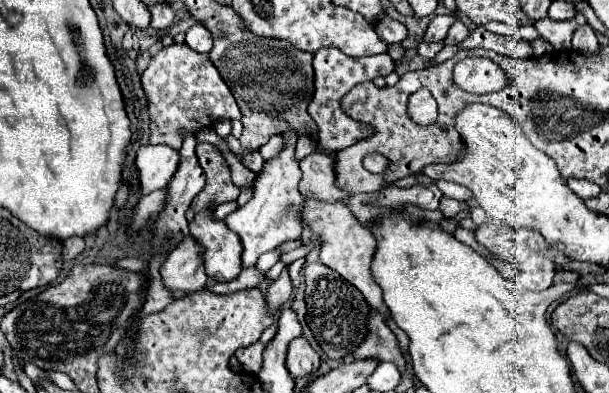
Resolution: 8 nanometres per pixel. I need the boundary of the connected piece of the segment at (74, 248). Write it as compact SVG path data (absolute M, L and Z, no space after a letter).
M71 236L63 242L63 258L65 260L73 260L75 256L79 256L85 250L85 238L83 236Z

